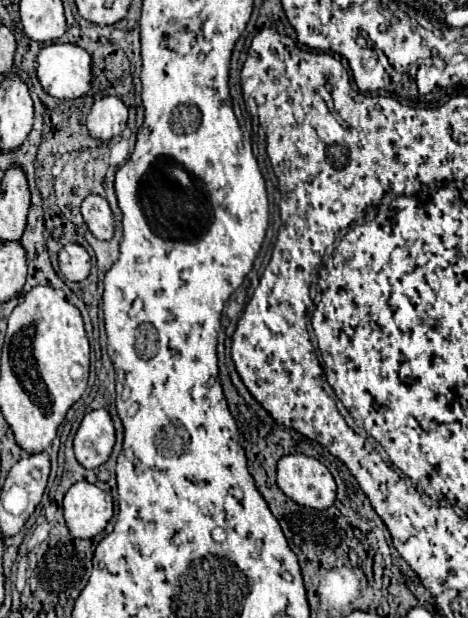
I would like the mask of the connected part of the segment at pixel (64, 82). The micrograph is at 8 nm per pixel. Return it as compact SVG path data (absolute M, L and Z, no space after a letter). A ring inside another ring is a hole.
M48 44L38 52L36 76L42 90L54 98L70 100L90 90L90 54L74 44Z

